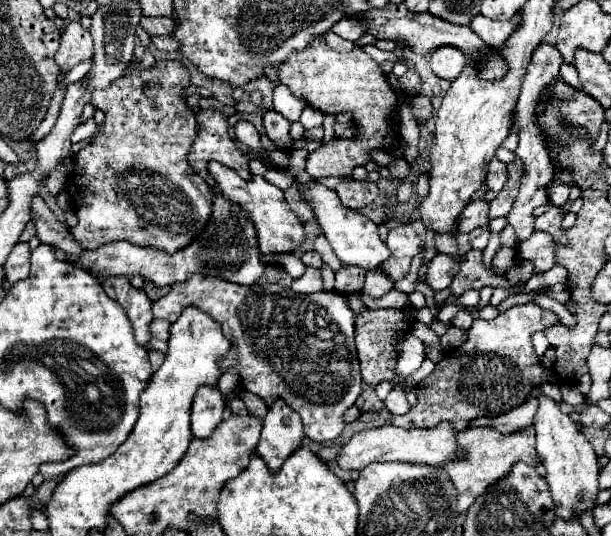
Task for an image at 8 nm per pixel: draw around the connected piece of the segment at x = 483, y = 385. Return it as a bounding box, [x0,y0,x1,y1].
[392,303,556,431]

